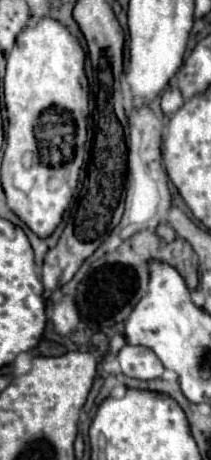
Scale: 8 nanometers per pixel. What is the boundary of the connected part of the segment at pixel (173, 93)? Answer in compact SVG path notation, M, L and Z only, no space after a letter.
M171 83L171 85L165 89L163 97L161 97L161 109L163 109L163 113L165 113L165 115L175 113L177 109L181 109L183 103L185 103L185 99L183 99L179 87L177 87L175 83Z

